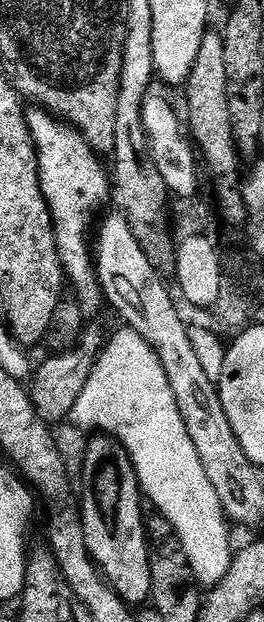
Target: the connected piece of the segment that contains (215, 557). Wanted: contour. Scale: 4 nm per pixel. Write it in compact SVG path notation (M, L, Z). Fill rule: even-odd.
M127 326L121 327L121 332L116 333L113 338L107 341L106 347L100 353L99 360L96 361L96 367L93 368L90 378L86 382L86 386L82 390L82 394L78 398L78 402L74 406L70 417L71 423L76 423L80 428L93 428L92 432L103 434L109 437L115 437L120 441L121 446L129 454L133 462L133 468L137 472L140 490L143 493L143 499L153 504L155 511L166 518L166 522L170 522L170 526L174 526L174 530L178 534L178 542L182 546L182 550L186 550L188 561L192 564L192 573L196 575L196 583L201 589L211 590L216 584L222 582L226 578L226 574L232 565L234 555L234 547L232 548L232 532L228 515L224 512L222 502L218 502L218 494L214 491L214 486L210 486L210 478L206 478L206 470L202 470L202 458L198 458L198 450L194 448L194 442L190 440L190 434L186 430L186 422L182 420L182 414L178 408L178 402L174 396L174 390L170 386L170 382L166 376L166 370L162 368L162 362L158 358L158 354L146 342L146 338L142 338L142 334L138 334L132 328Z

